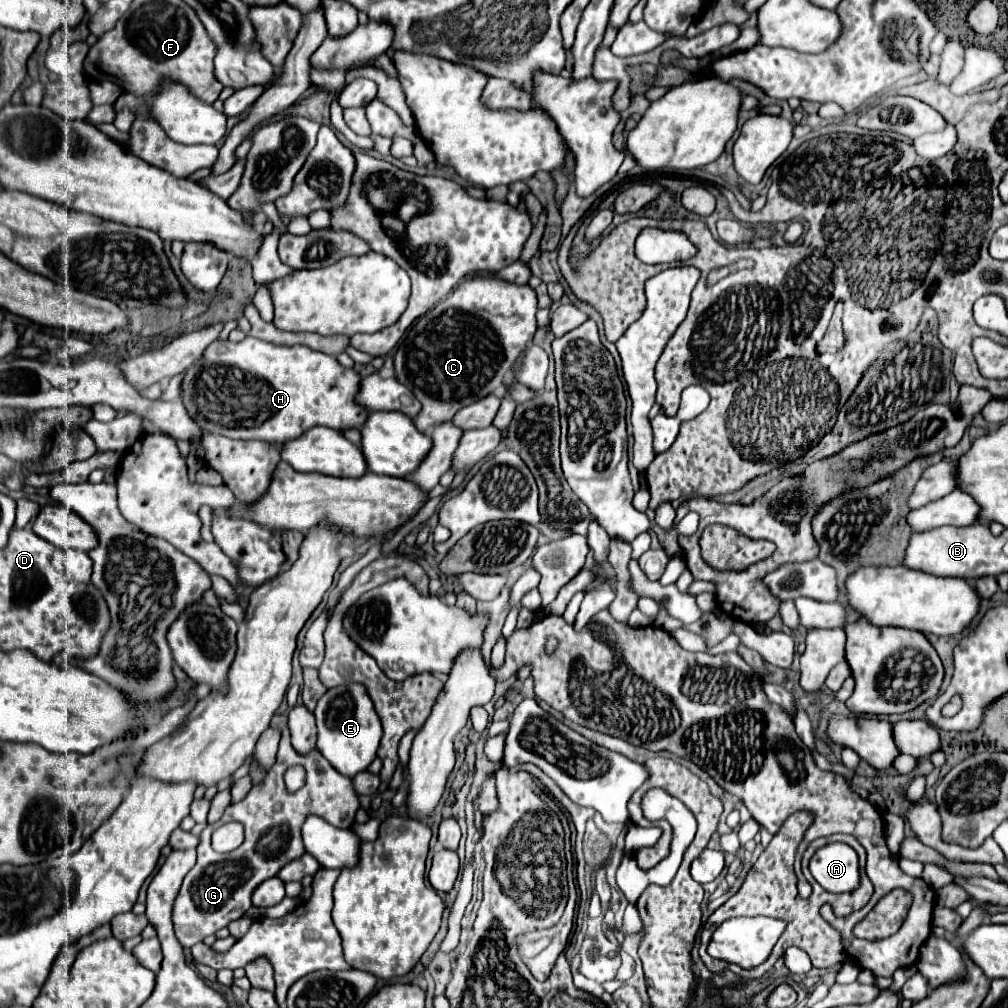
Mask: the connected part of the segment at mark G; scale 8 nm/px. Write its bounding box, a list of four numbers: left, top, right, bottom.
[173,715,359,947]

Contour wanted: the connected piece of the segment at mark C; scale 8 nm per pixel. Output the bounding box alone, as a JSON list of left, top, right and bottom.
[393,275,537,433]

